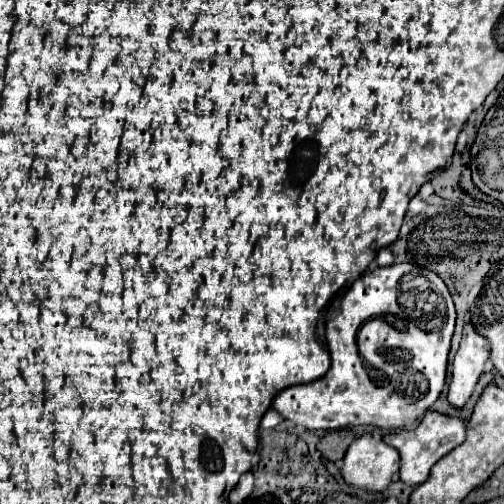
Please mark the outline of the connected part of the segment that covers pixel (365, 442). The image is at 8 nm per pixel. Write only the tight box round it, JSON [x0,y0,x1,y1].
[342,433,400,491]

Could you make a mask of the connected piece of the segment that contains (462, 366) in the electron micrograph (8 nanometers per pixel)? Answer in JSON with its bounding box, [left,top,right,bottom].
[448,321,490,407]

